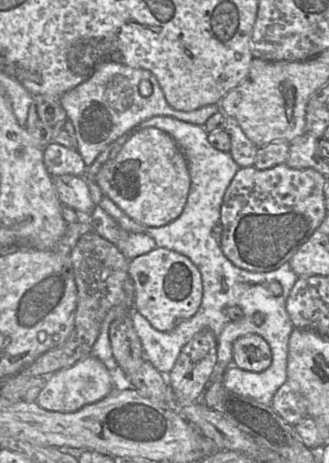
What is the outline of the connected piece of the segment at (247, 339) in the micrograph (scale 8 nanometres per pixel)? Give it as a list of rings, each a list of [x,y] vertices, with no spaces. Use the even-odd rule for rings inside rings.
[[[248,334],[233,343],[233,365],[250,372],[262,372],[272,362],[269,344],[257,334]]]

